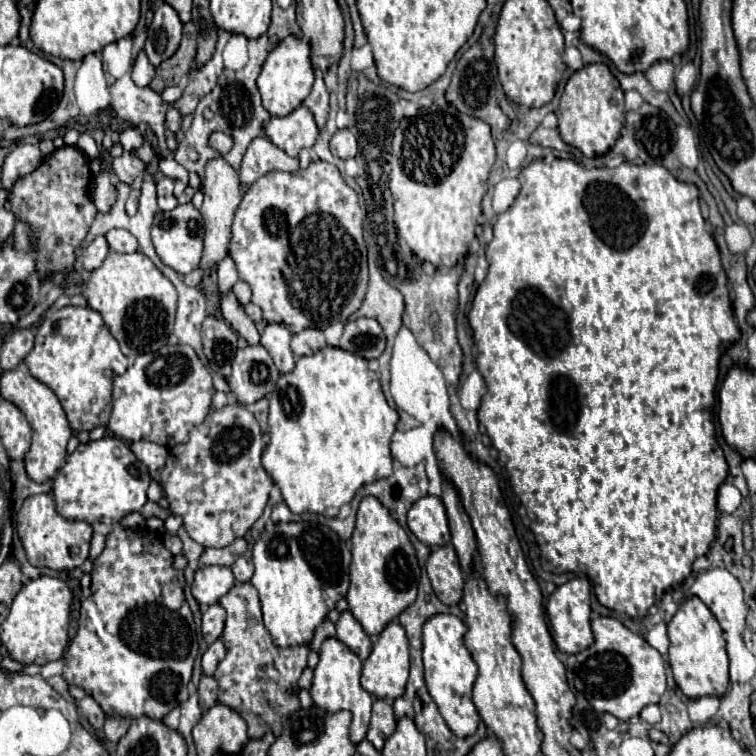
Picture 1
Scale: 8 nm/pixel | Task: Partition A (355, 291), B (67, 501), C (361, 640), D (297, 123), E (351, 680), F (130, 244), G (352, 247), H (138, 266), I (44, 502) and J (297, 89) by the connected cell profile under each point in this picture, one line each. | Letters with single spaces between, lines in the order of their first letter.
A G
B
C
D
E
F
H
I
J

